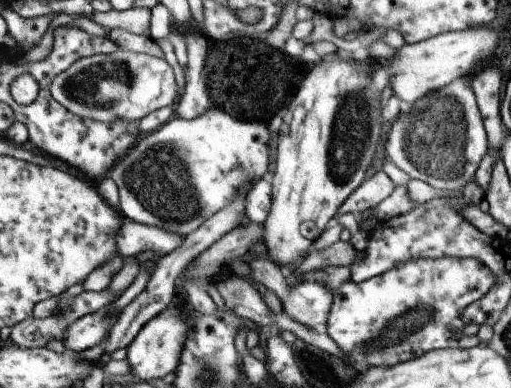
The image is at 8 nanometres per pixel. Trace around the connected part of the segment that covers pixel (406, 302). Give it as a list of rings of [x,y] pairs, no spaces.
[[[474,258],[412,260],[365,282],[345,283],[335,293],[326,331],[347,353],[350,363],[357,367],[357,371],[367,370],[372,366],[396,366],[432,350],[456,348],[456,342],[450,338],[454,332],[448,325],[458,324],[462,311],[492,287],[493,279],[490,268]]]

